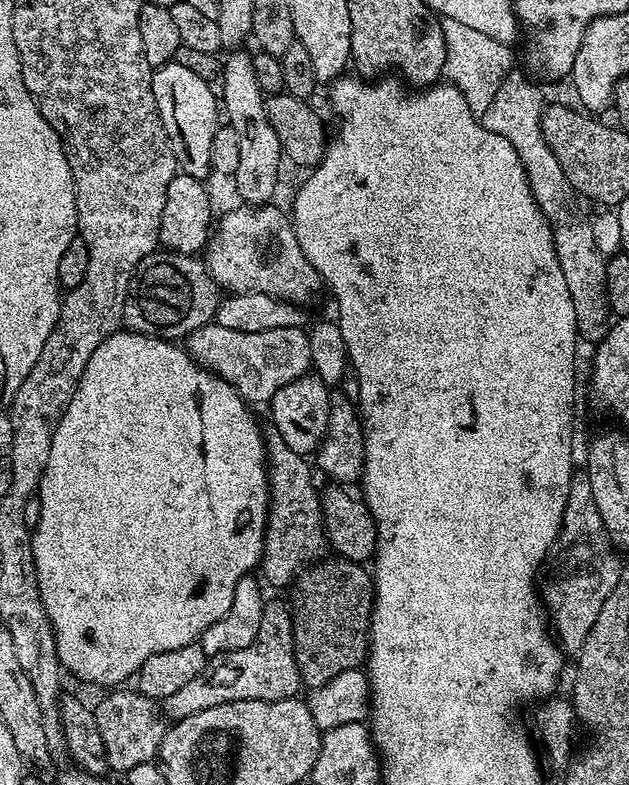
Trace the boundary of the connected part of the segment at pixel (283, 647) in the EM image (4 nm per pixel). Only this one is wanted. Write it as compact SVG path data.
M269 599L264 605L262 626L258 626L254 642L250 642L250 646L242 646L242 650L211 657L198 678L186 682L186 686L181 686L175 694L170 694L170 698L162 701L162 712L169 721L175 722L226 702L291 700L301 688L300 671L294 658L294 630L289 605Z

